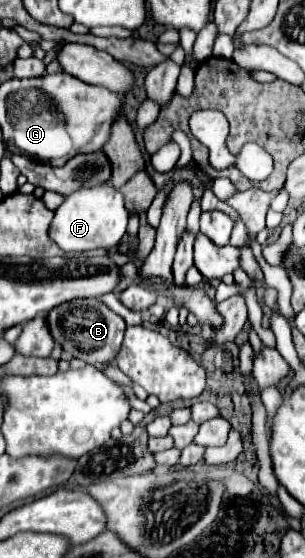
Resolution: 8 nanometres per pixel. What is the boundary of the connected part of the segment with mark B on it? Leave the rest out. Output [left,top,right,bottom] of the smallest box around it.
[46,300,126,368]

